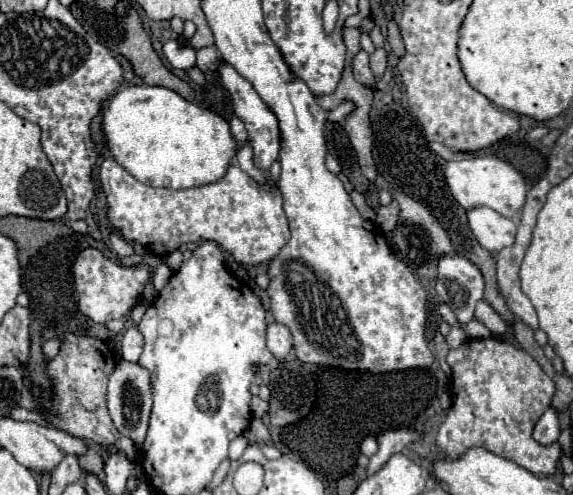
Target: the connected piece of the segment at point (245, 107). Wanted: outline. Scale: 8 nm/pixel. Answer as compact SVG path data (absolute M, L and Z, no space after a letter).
M221 63L221 67L219 67L219 81L221 81L221 85L231 93L235 115L237 115L237 117L245 123L245 127L247 127L249 139L251 139L251 143L253 143L253 163L255 163L255 167L259 167L259 169L263 169L263 171L269 171L271 163L277 161L277 157L279 157L279 127L277 127L275 115L273 115L273 113L269 111L269 107L261 101L261 97L255 93L255 89L251 87L251 83L243 79L231 65Z

